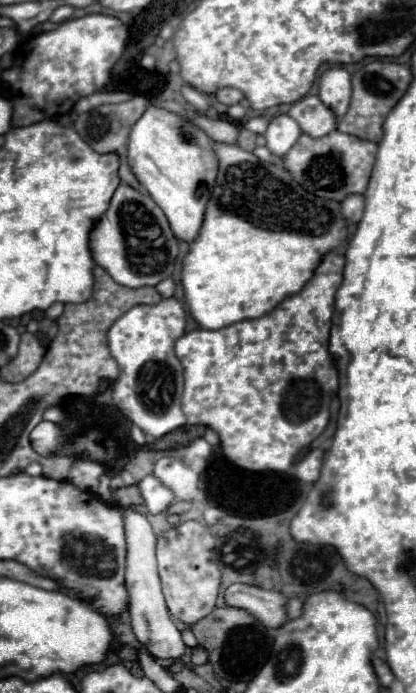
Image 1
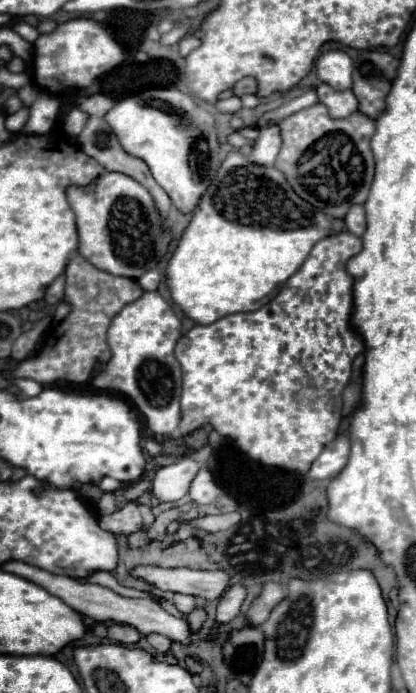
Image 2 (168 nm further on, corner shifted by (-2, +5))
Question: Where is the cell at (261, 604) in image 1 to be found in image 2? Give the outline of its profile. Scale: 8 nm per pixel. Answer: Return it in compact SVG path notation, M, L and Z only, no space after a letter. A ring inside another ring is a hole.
M134 567L134 579L152 583L160 591L184 593L204 599L218 599L228 587L224 571L194 571L194 569L162 569L162 567Z

